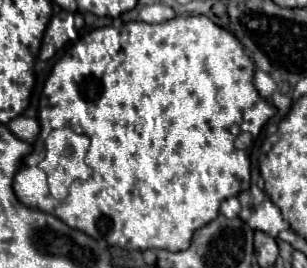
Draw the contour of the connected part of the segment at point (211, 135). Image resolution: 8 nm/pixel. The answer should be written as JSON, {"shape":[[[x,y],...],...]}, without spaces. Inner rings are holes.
{"shape":[[[176,16],[174,20],[160,22],[160,24],[148,24],[146,22],[128,22],[120,30],[114,26],[96,28],[88,34],[80,37],[73,45],[70,54],[64,54],[56,66],[52,68],[44,90],[40,98],[40,126],[42,134],[36,142],[34,150],[44,150],[44,140],[54,128],[72,128],[76,134],[86,134],[90,138],[90,150],[86,156],[86,164],[92,168],[92,178],[88,182],[76,182],[82,184],[82,196],[84,198],[84,216],[74,216],[74,222],[70,222],[72,228],[78,228],[86,234],[90,234],[96,240],[102,240],[120,246],[126,250],[148,250],[148,248],[166,248],[170,252],[180,252],[190,246],[192,234],[212,222],[218,216],[218,208],[222,200],[230,196],[238,196],[240,192],[250,188],[250,158],[248,152],[234,148],[234,138],[230,134],[230,128],[234,124],[246,122],[246,132],[258,134],[262,128],[262,122],[266,122],[270,116],[274,116],[276,108],[268,104],[258,90],[254,88],[254,62],[244,54],[242,44],[224,28],[216,26],[206,16]]]}

